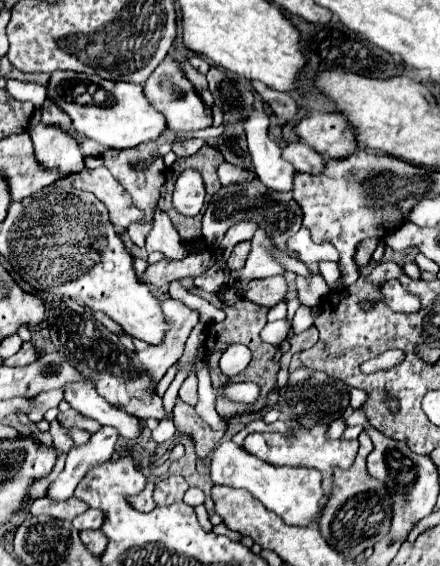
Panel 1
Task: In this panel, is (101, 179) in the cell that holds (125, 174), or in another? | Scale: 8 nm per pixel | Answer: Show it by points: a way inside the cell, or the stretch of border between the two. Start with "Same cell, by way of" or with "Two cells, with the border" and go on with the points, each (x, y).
Two cells, with the border (104, 165), (110, 170), (112, 176), (126, 189), (126, 192), (130, 194), (133, 203), (146, 214)

